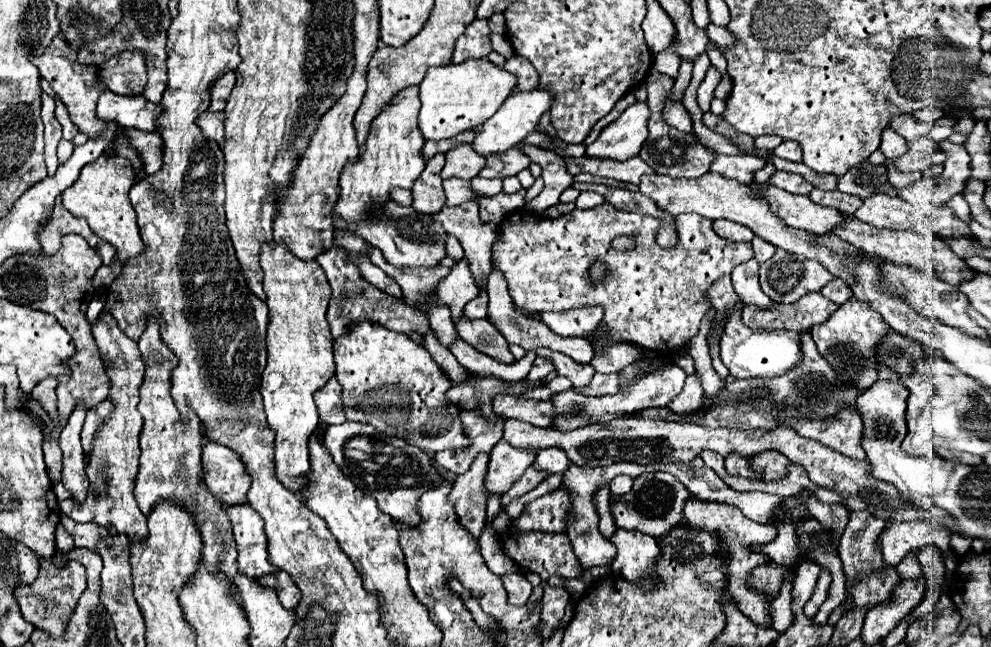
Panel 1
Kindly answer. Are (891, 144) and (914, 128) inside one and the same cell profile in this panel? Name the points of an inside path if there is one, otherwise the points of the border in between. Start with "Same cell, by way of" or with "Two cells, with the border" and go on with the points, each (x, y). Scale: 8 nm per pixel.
Two cells, with the border (889, 126), (892, 129), (894, 129), (894, 131), (896, 131), (898, 135), (904, 137), (904, 139), (908, 142)

